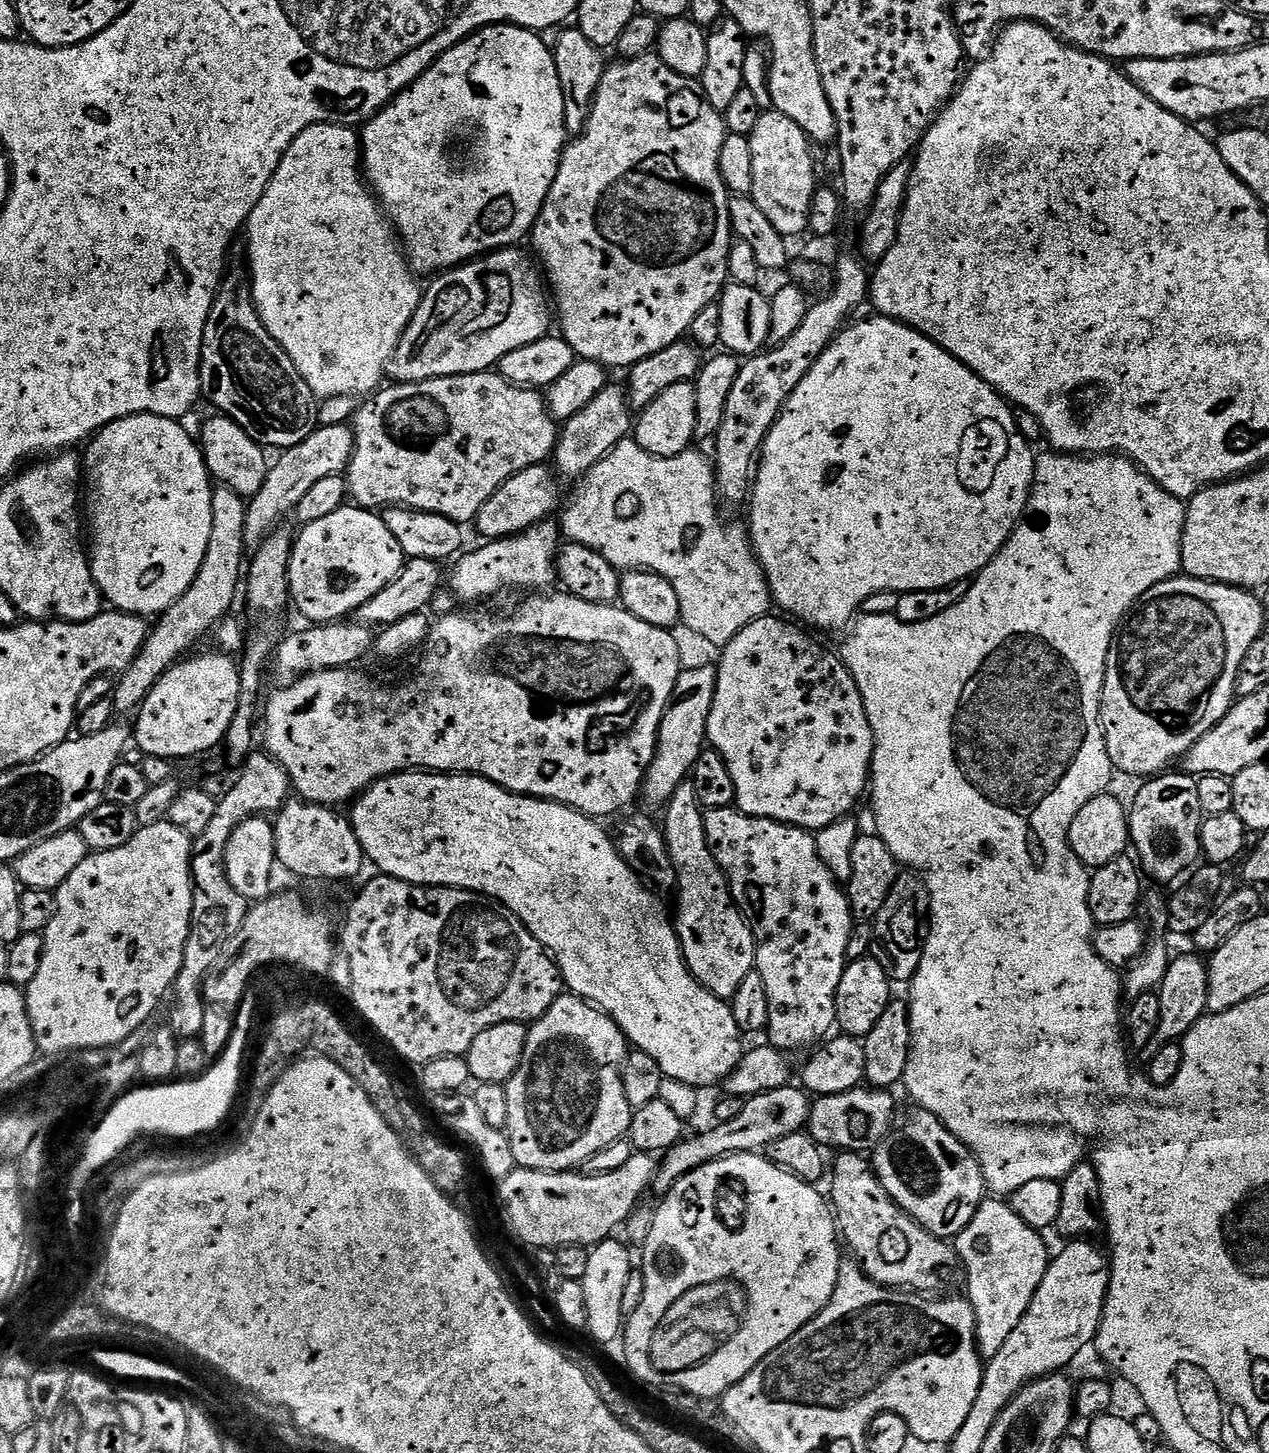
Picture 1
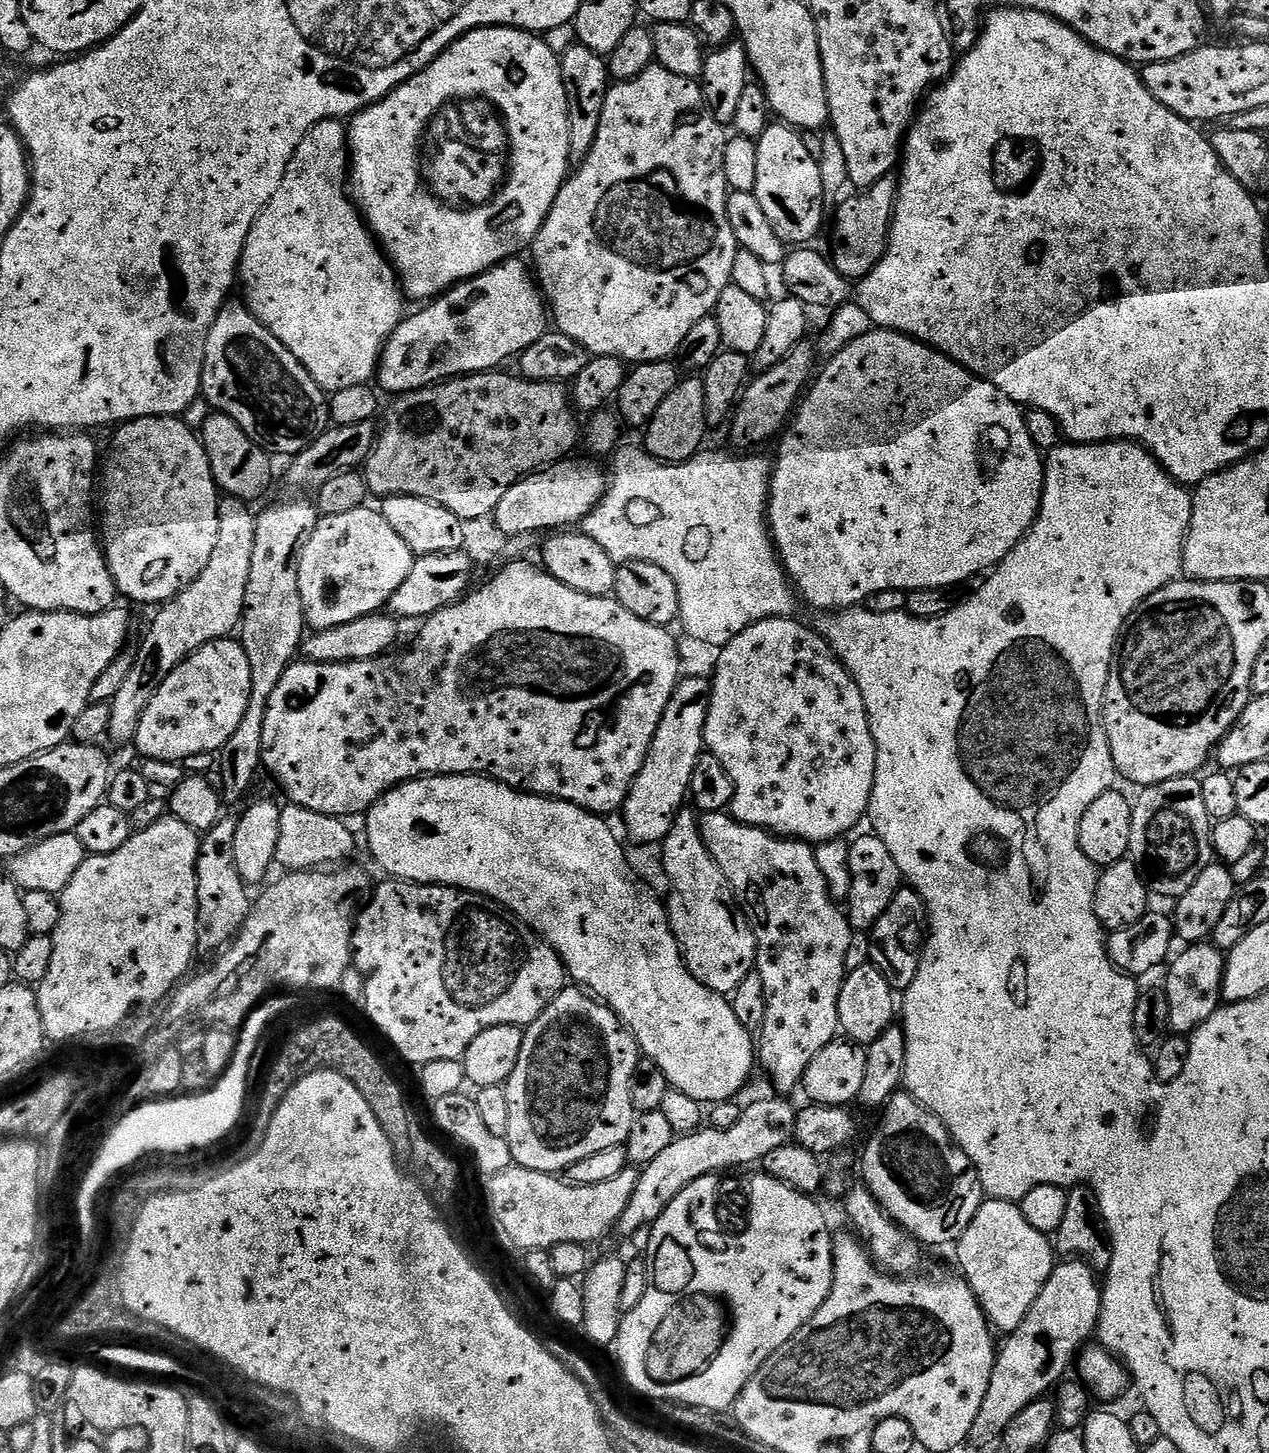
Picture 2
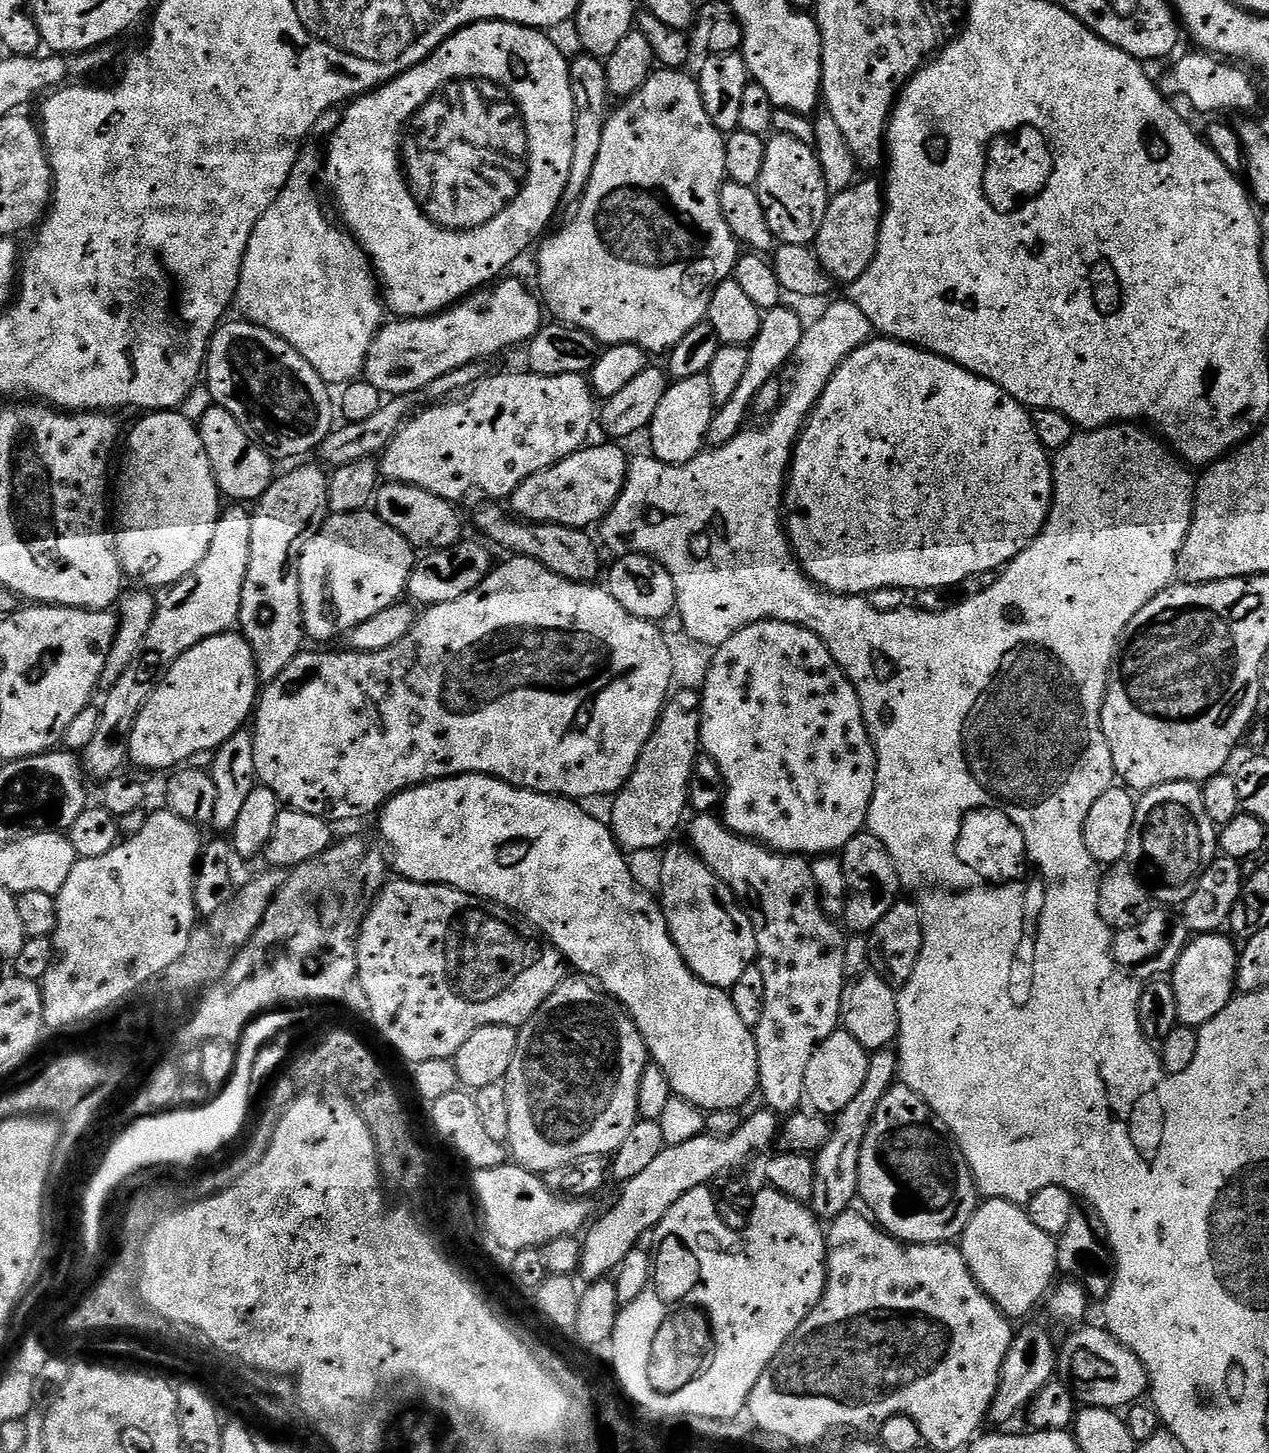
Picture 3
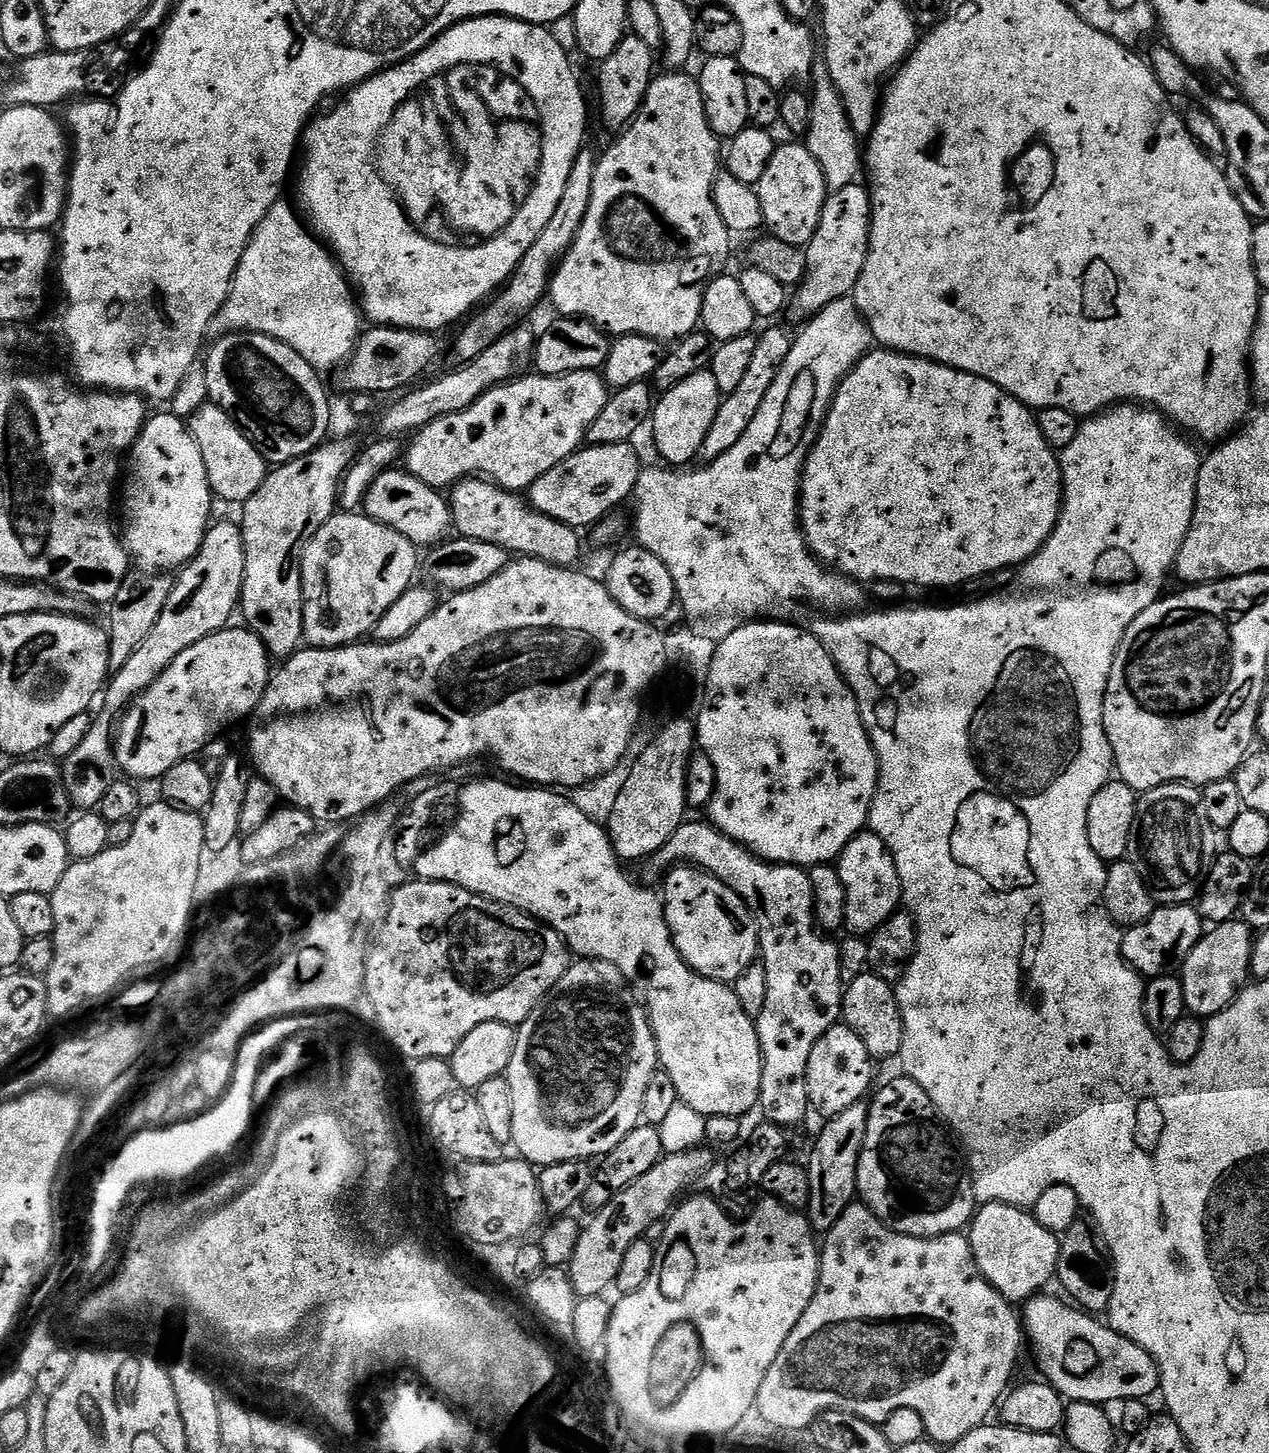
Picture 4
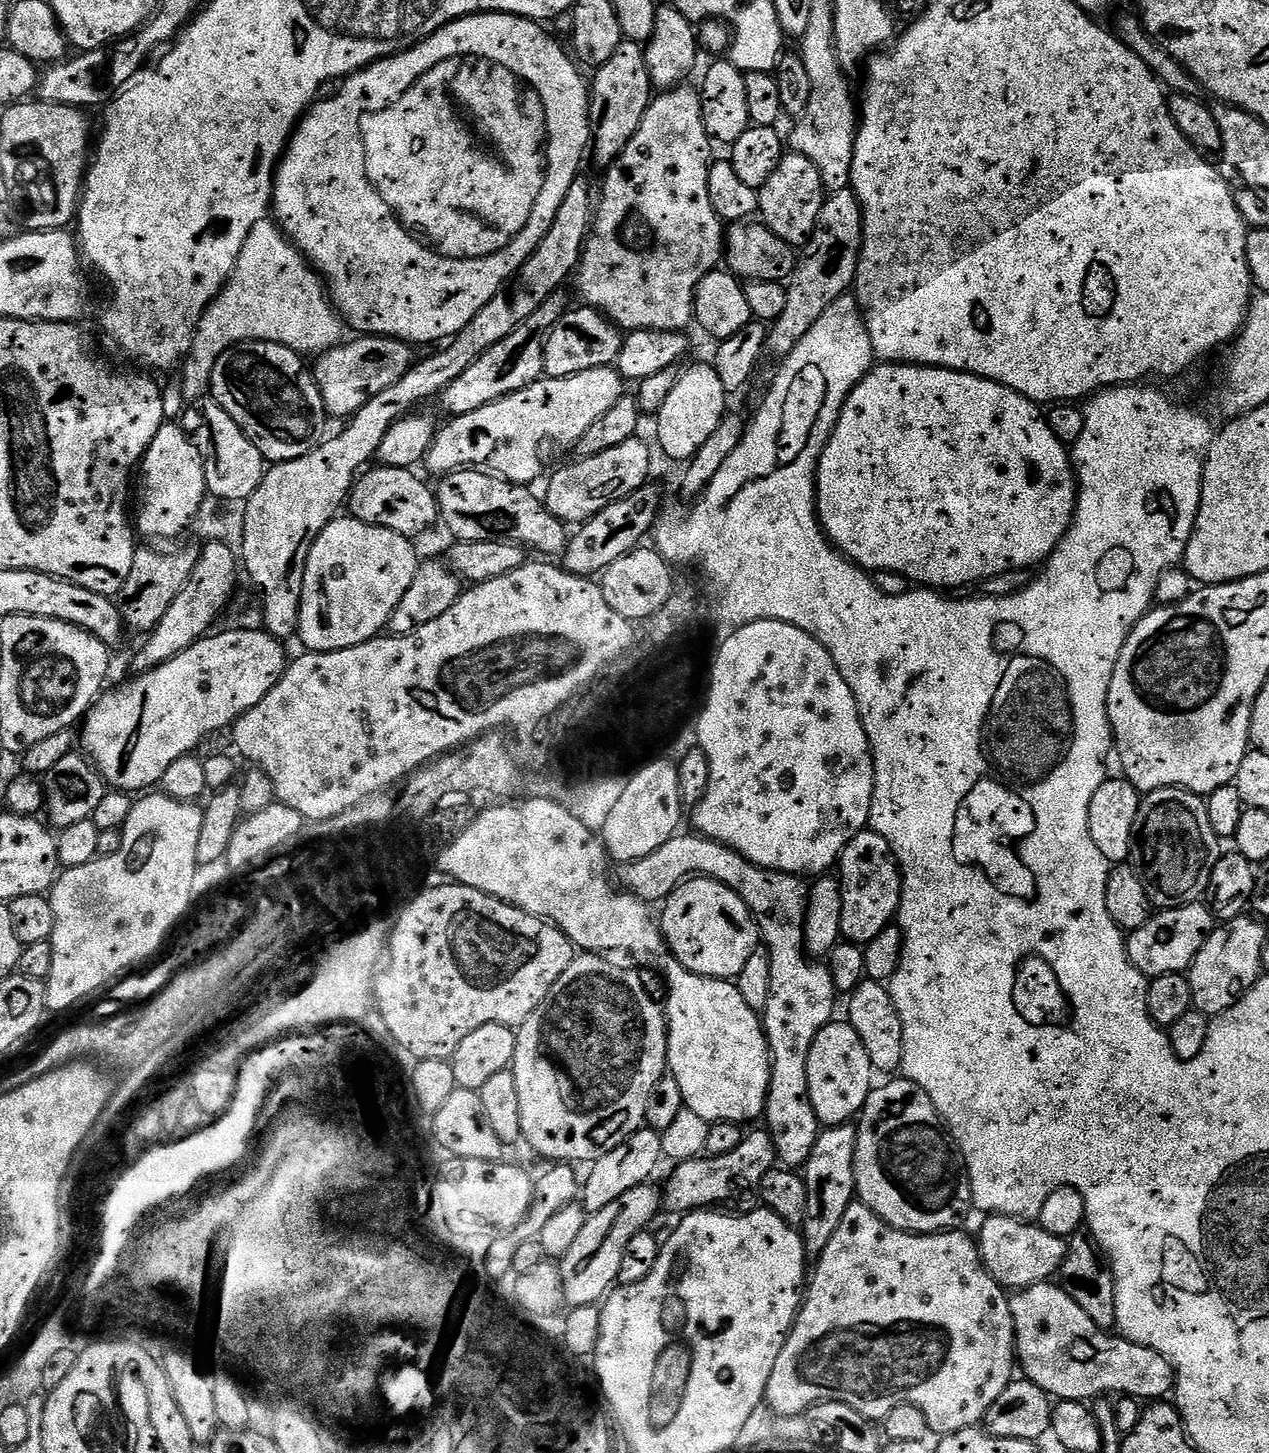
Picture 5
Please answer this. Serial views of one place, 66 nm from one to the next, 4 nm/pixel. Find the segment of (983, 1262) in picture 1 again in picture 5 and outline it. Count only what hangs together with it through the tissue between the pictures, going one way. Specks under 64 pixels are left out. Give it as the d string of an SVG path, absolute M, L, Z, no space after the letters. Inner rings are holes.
M993 1215L985 1220L988 1221L981 1226L980 1236L978 1235L980 1257L988 1267L988 1273L998 1283L1019 1290L1051 1281L1059 1273L1068 1253L1065 1237L1050 1234L1036 1222Z

